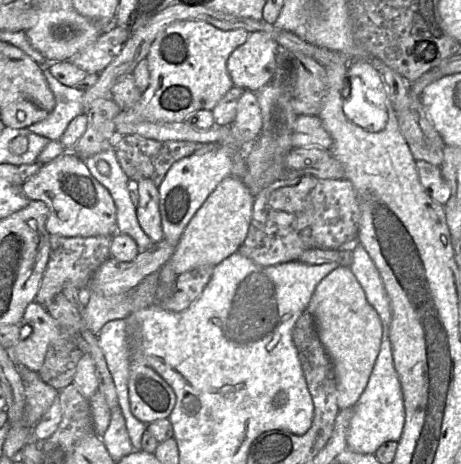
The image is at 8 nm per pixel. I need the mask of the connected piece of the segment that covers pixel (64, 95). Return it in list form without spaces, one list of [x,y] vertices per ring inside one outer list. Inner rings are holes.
[[[50,69],[44,70],[44,75],[55,96],[56,105],[47,118],[30,125],[28,129],[49,140],[56,141],[60,140],[72,119],[87,112],[83,106],[85,91],[63,85],[51,74]]]

